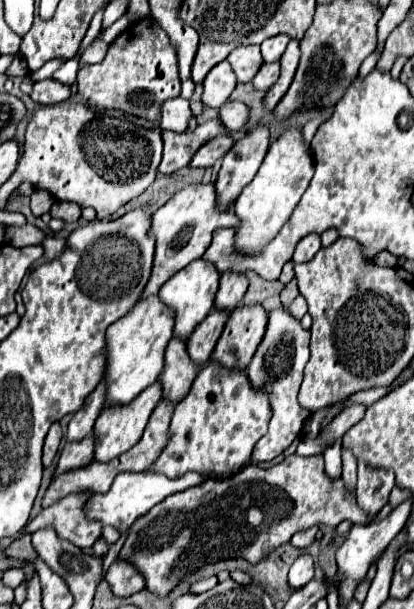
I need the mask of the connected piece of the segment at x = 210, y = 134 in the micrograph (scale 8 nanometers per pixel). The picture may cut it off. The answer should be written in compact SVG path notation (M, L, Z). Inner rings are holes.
M211 119L205 125L199 125L195 131L185 131L185 133L163 131L161 135L163 135L165 149L163 149L159 171L175 173L187 167L187 163L193 159L193 155L201 145L205 145L217 135L229 135L229 129L219 119Z

